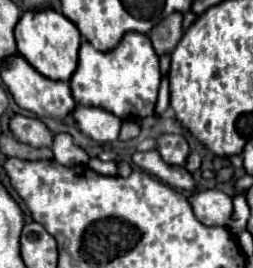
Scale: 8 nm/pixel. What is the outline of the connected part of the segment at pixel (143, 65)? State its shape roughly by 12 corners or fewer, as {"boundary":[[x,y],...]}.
{"boundary":[[134,31],[106,53],[82,41],[78,105],[124,121],[154,113],[158,55]]}

